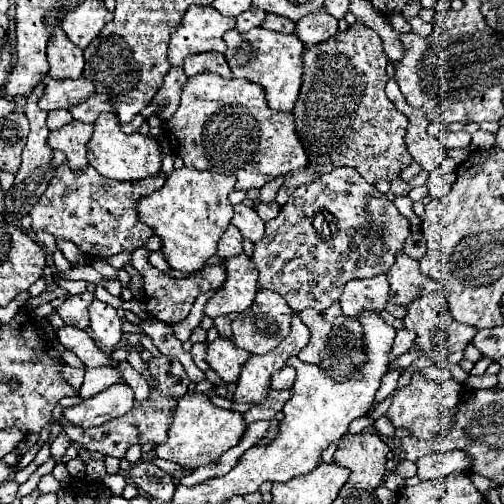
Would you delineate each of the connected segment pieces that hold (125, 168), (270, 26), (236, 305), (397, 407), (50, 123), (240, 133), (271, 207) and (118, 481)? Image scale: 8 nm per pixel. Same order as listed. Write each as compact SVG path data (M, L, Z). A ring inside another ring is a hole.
M113 112L99 114L99 118L93 122L93 128L95 128L93 136L87 144L87 160L105 178L123 182L123 180L141 180L161 172L161 152L153 136L123 134L117 116Z
M271 12L265 16L265 20L263 20L261 26L267 28L267 30L279 30L279 32L293 32L293 30L295 30L295 22L287 20L287 18L283 18L283 16L271 14Z
M245 254L233 256L225 262L227 280L205 306L205 316L217 318L231 312L243 312L253 304L257 294L257 268Z
M413 370L411 382L405 388L395 390L391 406L385 416L389 422L393 422L395 428L405 428L411 432L411 436L415 436L419 440L429 440L435 434L447 432L453 428L461 392L463 392L463 386L455 380L437 382L437 380L425 378L425 374L421 370ZM443 416L447 418L447 424L443 424Z
M51 110L47 114L47 128L49 130L57 130L57 128L69 124L71 120L73 120L73 116L67 110Z
M199 74L191 76L183 86L181 104L177 112L165 122L165 134L169 138L171 152L181 156L185 166L193 166L197 170L209 170L217 174L235 176L237 190L261 188L275 176L285 176L297 168L305 168L309 156L297 136L295 116L293 112L277 112L271 110L265 98L265 90L259 84L253 84L243 78L225 80L215 74Z
M277 202L259 204L259 206L257 206L257 212L259 212L261 220L263 220L263 222L267 222L267 220L271 220L271 218L275 218L275 216L279 214L279 204L277 204Z
M106 474L102 481L111 490L112 495L115 496L121 496L127 484L126 480L118 474Z

